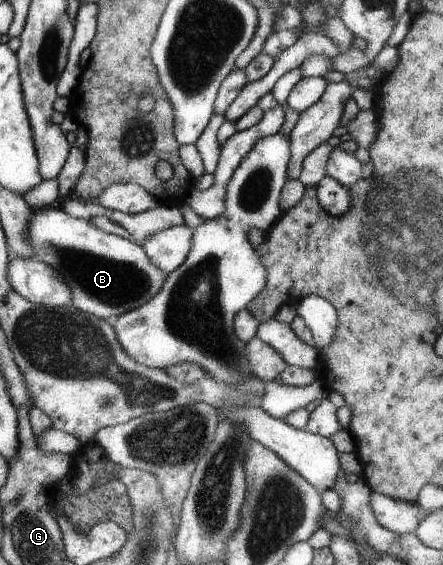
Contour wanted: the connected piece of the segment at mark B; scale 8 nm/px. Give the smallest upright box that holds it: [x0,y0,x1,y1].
[25,203,166,321]

